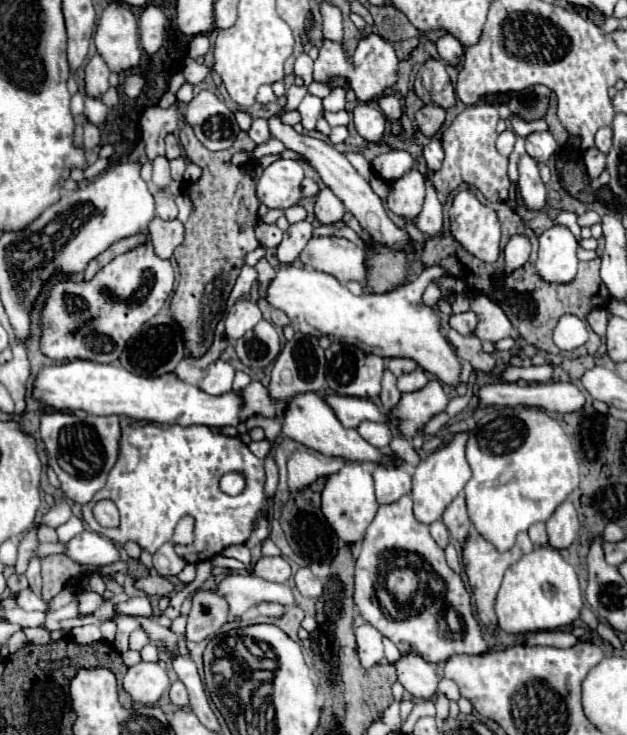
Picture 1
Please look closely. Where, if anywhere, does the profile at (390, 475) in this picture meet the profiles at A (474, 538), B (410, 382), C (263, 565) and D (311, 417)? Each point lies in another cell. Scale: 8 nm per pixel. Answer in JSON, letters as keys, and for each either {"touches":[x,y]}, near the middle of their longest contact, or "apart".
{"A":"apart","B":"apart","C":"apart","D":{"touches":[383,464]}}

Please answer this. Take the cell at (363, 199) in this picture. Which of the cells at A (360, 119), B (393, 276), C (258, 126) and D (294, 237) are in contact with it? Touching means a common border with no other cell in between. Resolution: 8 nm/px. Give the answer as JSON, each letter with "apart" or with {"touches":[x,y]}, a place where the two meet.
{"A":"apart","B":{"touches":[385,245]},"C":{"touches":[268,127]},"D":"apart"}

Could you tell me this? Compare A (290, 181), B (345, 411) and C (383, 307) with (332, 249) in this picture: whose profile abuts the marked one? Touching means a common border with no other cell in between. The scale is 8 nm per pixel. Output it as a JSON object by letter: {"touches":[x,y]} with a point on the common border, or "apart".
{"A":"apart","B":"apart","C":{"touches":[326,273]}}

